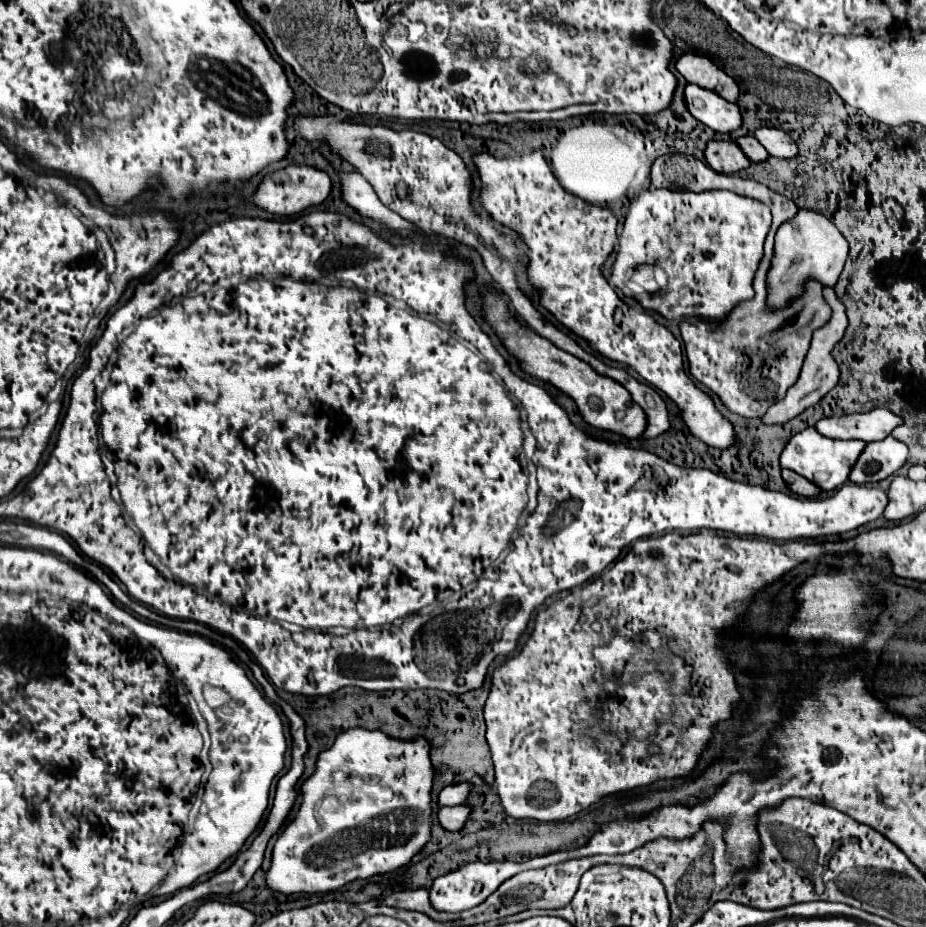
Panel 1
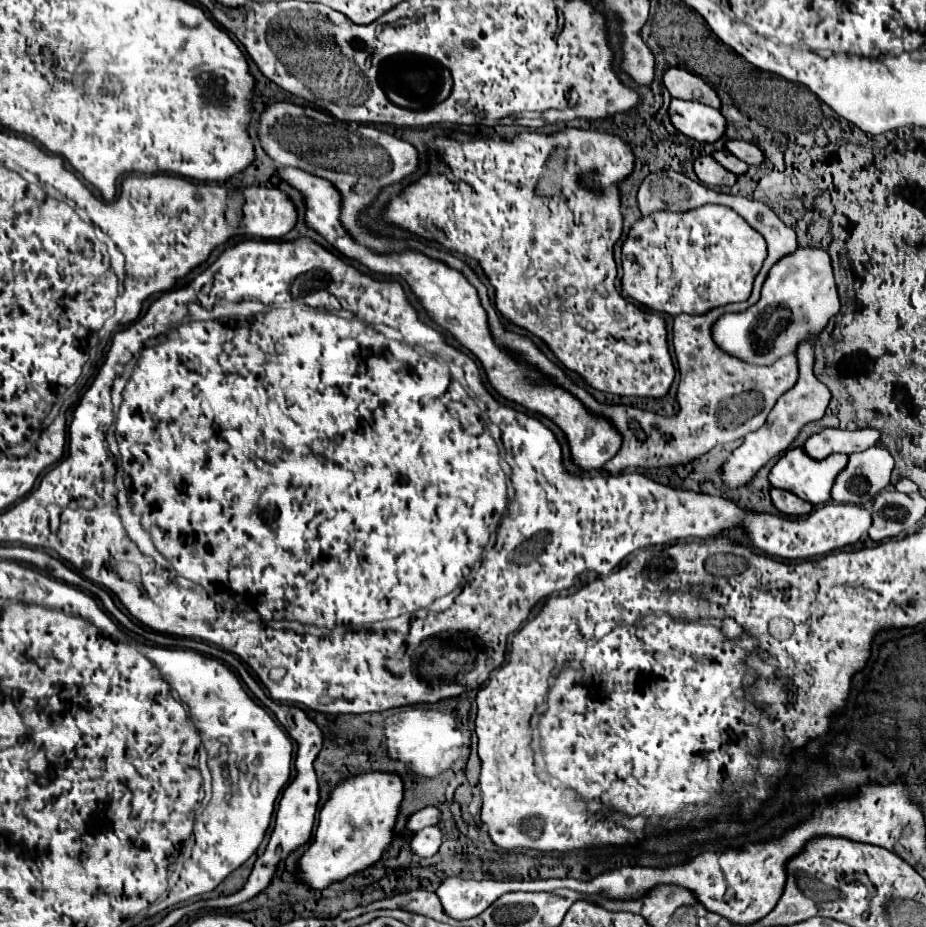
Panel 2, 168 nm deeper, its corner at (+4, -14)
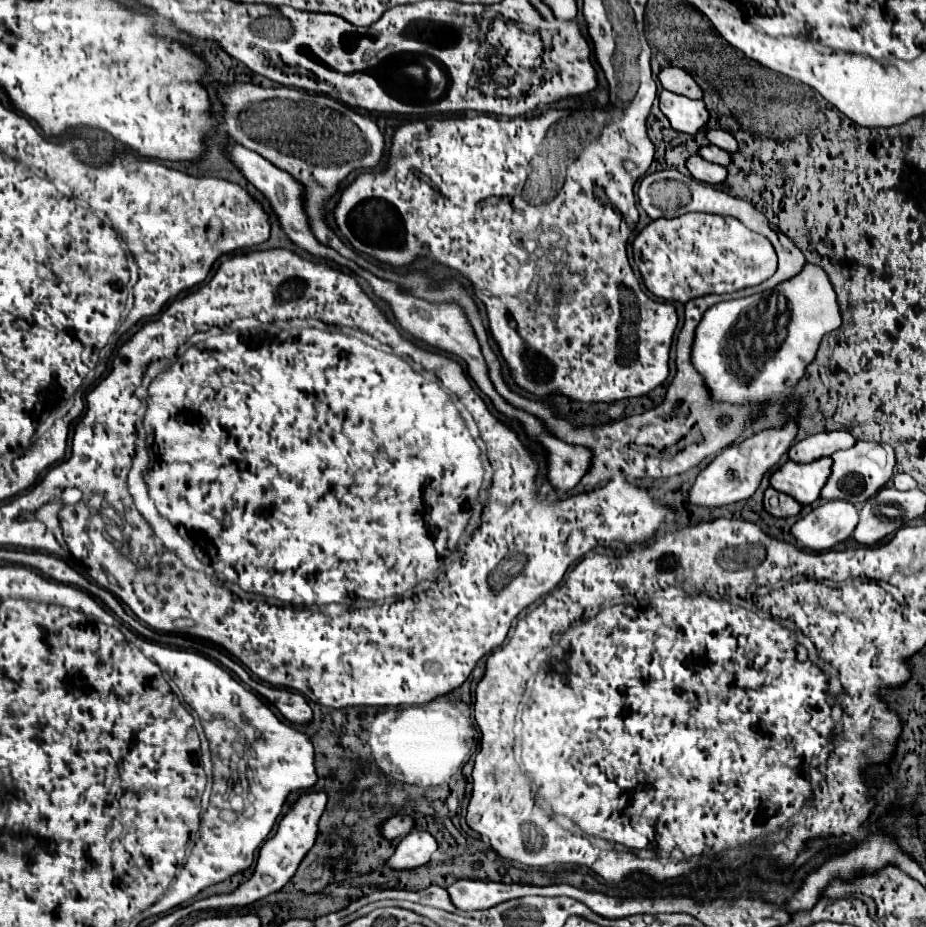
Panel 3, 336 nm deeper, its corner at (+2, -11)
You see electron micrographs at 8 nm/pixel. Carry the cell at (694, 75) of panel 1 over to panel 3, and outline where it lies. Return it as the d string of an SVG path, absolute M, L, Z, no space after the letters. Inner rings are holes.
M666 67L658 73L658 81L666 91L672 91L676 95L684 95L690 99L702 99L702 91L696 85L696 81L678 67Z

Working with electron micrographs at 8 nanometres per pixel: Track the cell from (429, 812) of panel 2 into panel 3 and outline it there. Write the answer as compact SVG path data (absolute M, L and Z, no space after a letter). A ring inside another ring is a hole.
M392 815L378 827L378 831L384 839L394 841L394 839L408 835L412 831L412 827L414 827L414 821L408 815Z

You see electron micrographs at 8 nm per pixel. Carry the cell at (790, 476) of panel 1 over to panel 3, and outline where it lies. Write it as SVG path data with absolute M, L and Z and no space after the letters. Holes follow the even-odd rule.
M772 487L766 489L764 493L764 511L768 511L774 517L794 517L798 515L802 509L800 503L796 503L796 499L788 497L786 493L780 493Z

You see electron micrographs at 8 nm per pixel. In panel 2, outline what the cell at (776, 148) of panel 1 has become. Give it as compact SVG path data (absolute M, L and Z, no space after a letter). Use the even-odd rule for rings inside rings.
M728 140L728 142L726 142L726 150L732 152L734 156L742 158L742 160L744 160L746 164L750 164L750 166L766 162L764 152L762 152L756 144L746 142L746 140Z

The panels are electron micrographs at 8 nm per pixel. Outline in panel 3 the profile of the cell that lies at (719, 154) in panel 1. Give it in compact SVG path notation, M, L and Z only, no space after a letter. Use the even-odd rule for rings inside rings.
M692 155L686 161L686 169L690 171L690 175L702 183L710 183L710 185L718 185L726 179L726 169L722 165L714 165L708 163L706 159L702 159L700 155Z

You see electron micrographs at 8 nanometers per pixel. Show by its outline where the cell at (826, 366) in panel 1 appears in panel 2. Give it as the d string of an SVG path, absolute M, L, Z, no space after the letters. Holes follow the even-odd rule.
M812 336L808 340L804 340L800 346L798 346L798 364L800 364L800 378L796 382L796 386L792 390L788 390L784 396L780 396L780 400L776 402L776 406L772 408L772 412L768 414L768 420L766 424L756 430L756 432L750 432L742 446L736 448L732 452L732 456L726 460L724 464L724 474L722 474L722 480L730 486L730 488L738 488L742 484L746 484L762 466L766 466L766 462L770 458L774 458L776 454L784 452L790 442L798 436L798 432L802 430L804 424L808 422L814 422L814 420L820 420L828 408L828 402L832 398L830 390L814 376L812 368L814 368L814 344L818 342L818 336Z

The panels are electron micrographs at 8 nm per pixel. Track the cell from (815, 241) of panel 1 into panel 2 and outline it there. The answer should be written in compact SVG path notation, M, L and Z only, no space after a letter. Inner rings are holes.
M798 246L770 268L760 300L746 312L722 316L712 334L716 342L720 340L720 348L744 358L748 364L772 364L792 352L804 338L818 334L838 310L840 300L830 254L822 248Z

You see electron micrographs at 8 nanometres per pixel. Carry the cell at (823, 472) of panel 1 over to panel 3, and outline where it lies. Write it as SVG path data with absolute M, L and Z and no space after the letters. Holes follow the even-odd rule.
M830 457L816 459L812 463L786 461L770 477L770 485L780 493L794 497L800 505L810 505L820 497L822 485L826 485L830 473Z

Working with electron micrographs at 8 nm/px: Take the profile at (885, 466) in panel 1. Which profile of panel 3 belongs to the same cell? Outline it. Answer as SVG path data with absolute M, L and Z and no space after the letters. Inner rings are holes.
M858 441L854 447L846 451L836 451L832 455L832 461L834 461L832 473L820 491L820 499L824 501L842 499L852 505L864 503L866 499L870 499L870 495L874 495L880 487L884 487L886 481L892 477L892 471L896 465L894 449L890 445L876 443L876 441Z

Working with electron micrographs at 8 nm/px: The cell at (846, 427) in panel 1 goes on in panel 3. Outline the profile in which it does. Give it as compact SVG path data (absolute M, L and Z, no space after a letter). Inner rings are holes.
M822 431L794 443L788 457L796 463L810 463L820 457L830 457L840 449L850 449L854 443L856 439L848 431Z

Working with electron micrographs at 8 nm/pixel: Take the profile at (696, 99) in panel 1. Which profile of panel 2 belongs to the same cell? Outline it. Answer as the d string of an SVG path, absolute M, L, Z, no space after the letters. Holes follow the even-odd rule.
M672 100L670 102L670 120L672 124L686 136L714 144L718 142L726 132L726 118L712 110L706 104L690 102L690 100Z

